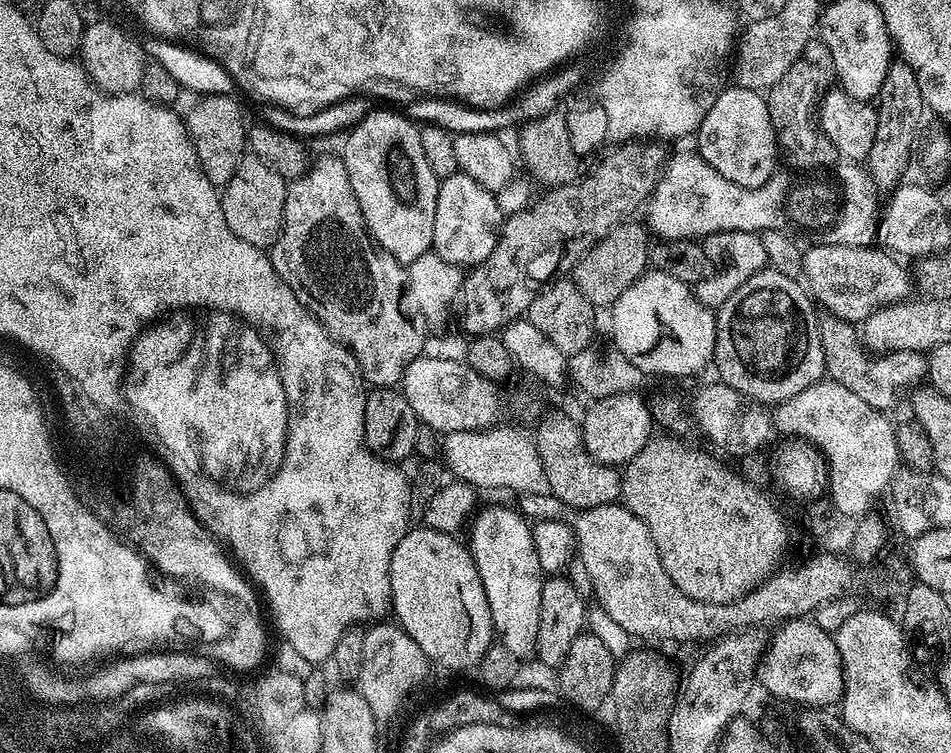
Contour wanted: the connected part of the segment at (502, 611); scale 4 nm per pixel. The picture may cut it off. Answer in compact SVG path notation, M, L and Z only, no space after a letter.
M488 508L477 511L471 521L472 540L470 551L474 562L478 566L478 574L482 578L482 586L486 590L486 602L490 606L490 618L493 629L498 633L499 643L510 650L518 658L525 658L528 654L536 652L538 642L538 618L542 606L542 586L546 579L540 567L540 559L534 546L532 528L516 512L508 508Z

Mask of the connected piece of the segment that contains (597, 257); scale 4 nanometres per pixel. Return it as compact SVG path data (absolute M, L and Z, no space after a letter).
M636 222L619 224L576 263L570 276L578 290L597 309L607 309L638 277L650 268L650 238Z

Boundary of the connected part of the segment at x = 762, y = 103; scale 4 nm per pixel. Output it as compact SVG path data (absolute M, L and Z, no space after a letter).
M725 87L714 102L710 114L700 124L694 141L698 153L723 178L738 186L762 187L778 169L778 145L774 126L770 122L767 99L754 89Z

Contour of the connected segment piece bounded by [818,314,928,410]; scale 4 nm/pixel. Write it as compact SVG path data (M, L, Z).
M827 314L821 315L818 319L818 338L822 338L822 354L824 355L824 371L834 382L838 382L839 384L844 384L846 386L846 390L851 390L853 394L858 394L858 398L862 398L862 402L866 402L870 407L877 410L889 410L888 408L892 408L896 403L900 400L900 395L903 394L904 391L907 393L909 390L915 389L917 386L923 385L925 383L927 374L928 374L928 357L923 352L911 352L910 350L902 350L901 352L885 352L879 358L872 358L876 360L867 360L864 355L866 355L866 349L862 343L861 337L859 335L856 336L848 336L848 328L850 328L849 321L847 320L839 320L837 316L829 316Z

